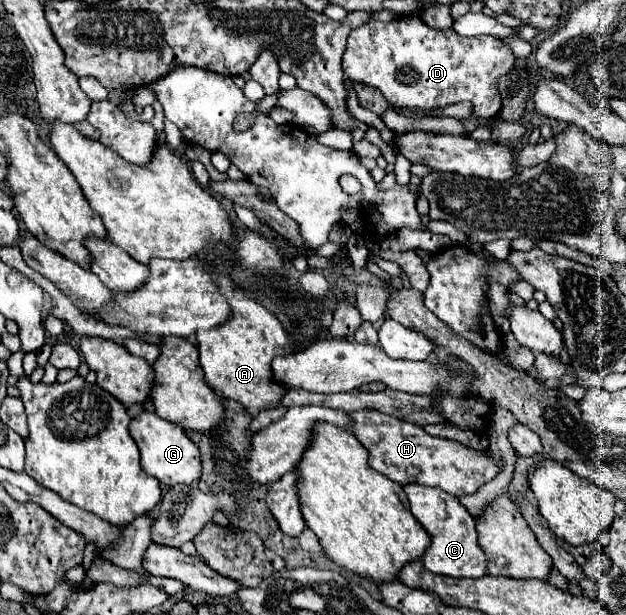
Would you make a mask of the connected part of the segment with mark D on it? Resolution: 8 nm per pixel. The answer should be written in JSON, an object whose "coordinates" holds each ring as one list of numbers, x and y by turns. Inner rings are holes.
{"coordinates":[[403,16,393,22,369,20,349,34,343,54,343,72,353,82,369,84,383,92,395,108,439,110,455,102,471,102,471,116,463,120,473,132,483,120,497,116,501,96,497,80,513,66,511,48,493,36,459,36,455,30,431,30,417,16]]}

